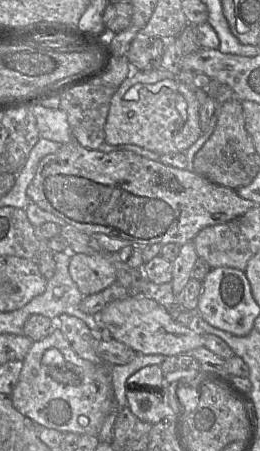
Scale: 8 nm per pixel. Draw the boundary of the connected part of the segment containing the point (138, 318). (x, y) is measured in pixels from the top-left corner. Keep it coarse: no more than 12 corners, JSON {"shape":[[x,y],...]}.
{"shape":[[150,296],[113,301],[98,319],[142,355],[175,356],[204,345]]}

